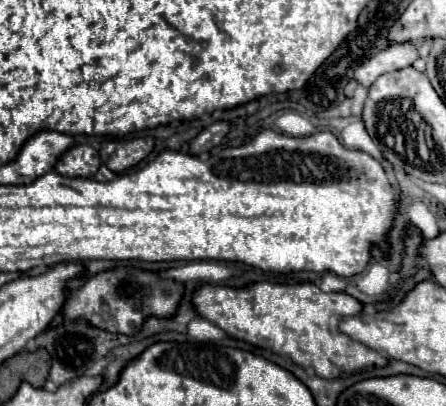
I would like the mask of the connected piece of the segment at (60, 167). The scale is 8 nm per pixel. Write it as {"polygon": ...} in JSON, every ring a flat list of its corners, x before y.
{"polygon":[[75,144,63,152,55,164,55,170,69,178,91,178,101,166,99,152,89,144]]}

